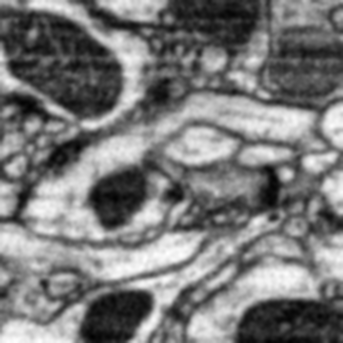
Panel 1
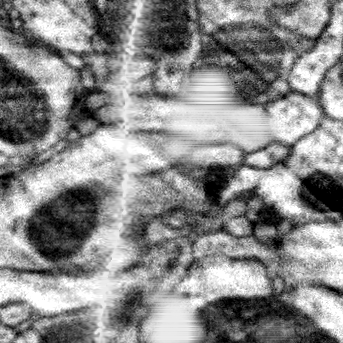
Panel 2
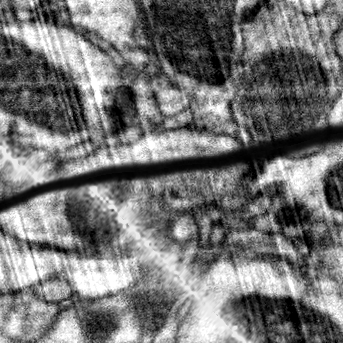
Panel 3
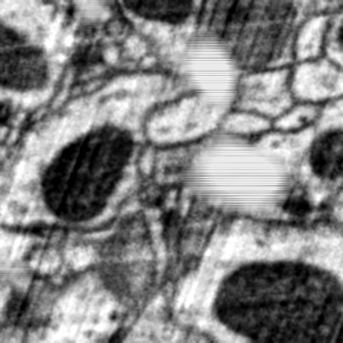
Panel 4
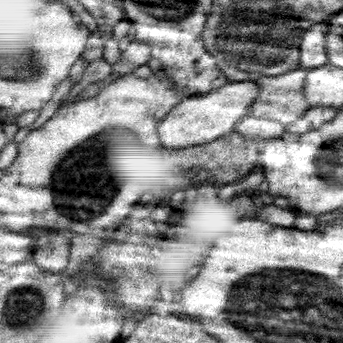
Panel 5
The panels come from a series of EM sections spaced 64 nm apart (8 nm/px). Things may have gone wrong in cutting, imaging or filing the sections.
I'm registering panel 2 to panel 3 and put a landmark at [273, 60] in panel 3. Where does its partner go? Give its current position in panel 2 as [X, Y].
[228, 31]

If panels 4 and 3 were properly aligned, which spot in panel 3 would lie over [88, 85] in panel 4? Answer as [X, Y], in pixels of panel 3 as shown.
[117, 138]

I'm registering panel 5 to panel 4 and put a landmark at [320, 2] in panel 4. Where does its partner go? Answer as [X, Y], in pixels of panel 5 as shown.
[329, 7]

